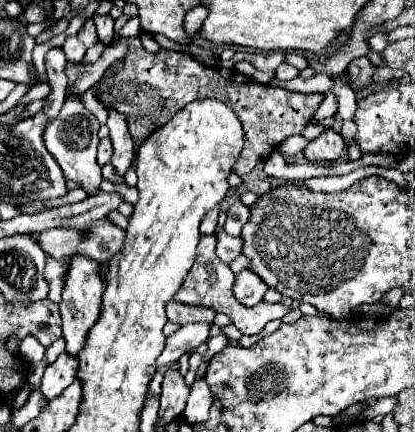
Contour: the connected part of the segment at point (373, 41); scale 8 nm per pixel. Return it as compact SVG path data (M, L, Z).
M377 31L375 35L371 35L371 37L369 37L369 47L371 47L371 49L375 49L377 53L381 53L387 45L389 45L389 41L387 41L387 33Z

